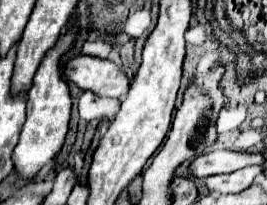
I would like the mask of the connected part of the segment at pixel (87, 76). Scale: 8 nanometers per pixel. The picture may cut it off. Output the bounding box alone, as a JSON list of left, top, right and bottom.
[64,55,130,97]

